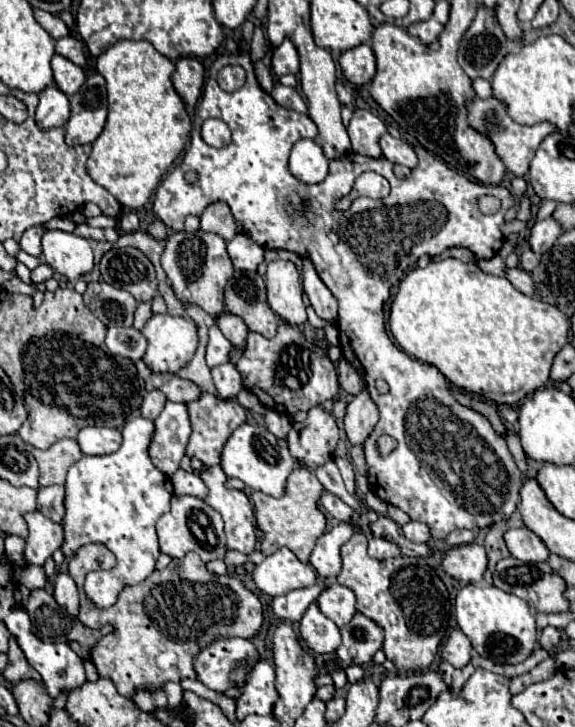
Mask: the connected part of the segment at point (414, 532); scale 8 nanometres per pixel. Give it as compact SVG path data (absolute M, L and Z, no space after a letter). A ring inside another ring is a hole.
M410 521L402 527L402 535L414 543L428 543L430 541L430 529L424 523L418 521Z

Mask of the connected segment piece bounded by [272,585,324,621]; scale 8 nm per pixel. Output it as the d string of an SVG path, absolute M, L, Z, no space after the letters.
M312 585L306 589L290 591L286 595L278 595L272 599L272 613L286 621L300 621L308 605L322 593L322 585Z

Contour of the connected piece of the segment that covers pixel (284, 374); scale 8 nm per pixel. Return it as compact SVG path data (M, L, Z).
M288 323L278 325L278 335L266 339L258 333L248 335L248 345L242 357L236 361L236 369L242 375L244 387L254 393L266 407L282 413L294 415L296 411L308 411L338 393L338 377L326 351L310 341L298 327Z

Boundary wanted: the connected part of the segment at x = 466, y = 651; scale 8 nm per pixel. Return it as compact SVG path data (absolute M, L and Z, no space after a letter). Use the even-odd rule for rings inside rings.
M454 629L441 648L441 658L452 667L464 667L472 657L470 639L460 631Z

